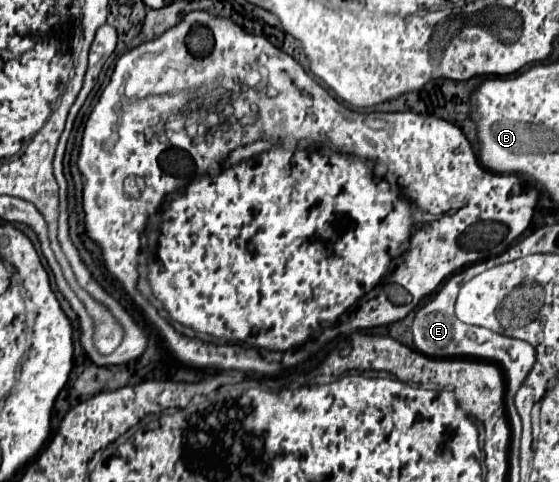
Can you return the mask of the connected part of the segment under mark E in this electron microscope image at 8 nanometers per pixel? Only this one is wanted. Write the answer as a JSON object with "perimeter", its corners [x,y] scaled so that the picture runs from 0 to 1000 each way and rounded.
{"perimeter":[[[830,566],[809,571],[787,595],[784,608],[776,608],[755,637],[744,641],[744,654],[737,666],[741,716],[751,732],[758,732],[766,741],[852,741],[852,745],[869,745],[869,749],[894,757],[902,766],[902,778],[905,778],[902,836],[905,836],[905,853],[912,865],[916,911],[923,911],[923,902],[934,902],[934,873],[930,873],[930,861],[919,844],[919,820],[923,820],[927,803],[934,799],[934,786],[941,786],[945,774],[952,770],[959,728],[955,728],[955,720],[948,720],[948,712],[941,712],[934,703],[916,703],[916,699],[884,691],[877,683],[830,674],[826,666],[819,666],[812,654],[812,624],[816,624],[816,612],[819,612],[826,583],[830,583]]]}

